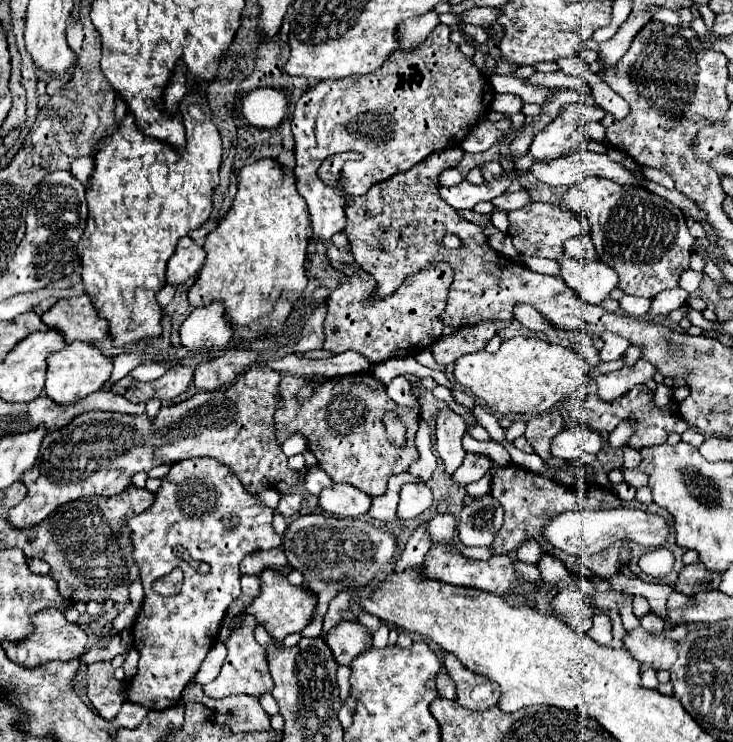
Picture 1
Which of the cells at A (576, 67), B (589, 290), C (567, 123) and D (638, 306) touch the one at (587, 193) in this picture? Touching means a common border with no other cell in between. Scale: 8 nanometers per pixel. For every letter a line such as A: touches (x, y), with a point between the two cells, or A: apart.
A: apart
B: touches (612, 269)
C: apart
D: touches (638, 296)

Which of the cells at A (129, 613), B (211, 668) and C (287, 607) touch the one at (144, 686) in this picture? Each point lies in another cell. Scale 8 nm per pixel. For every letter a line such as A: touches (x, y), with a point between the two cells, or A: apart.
A: touches (136, 616)
B: touches (203, 659)
C: touches (218, 628)

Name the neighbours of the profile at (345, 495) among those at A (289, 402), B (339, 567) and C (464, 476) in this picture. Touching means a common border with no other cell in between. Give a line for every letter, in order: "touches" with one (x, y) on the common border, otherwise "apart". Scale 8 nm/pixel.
A: touches (355, 487)
B: touches (340, 517)
C: apart

